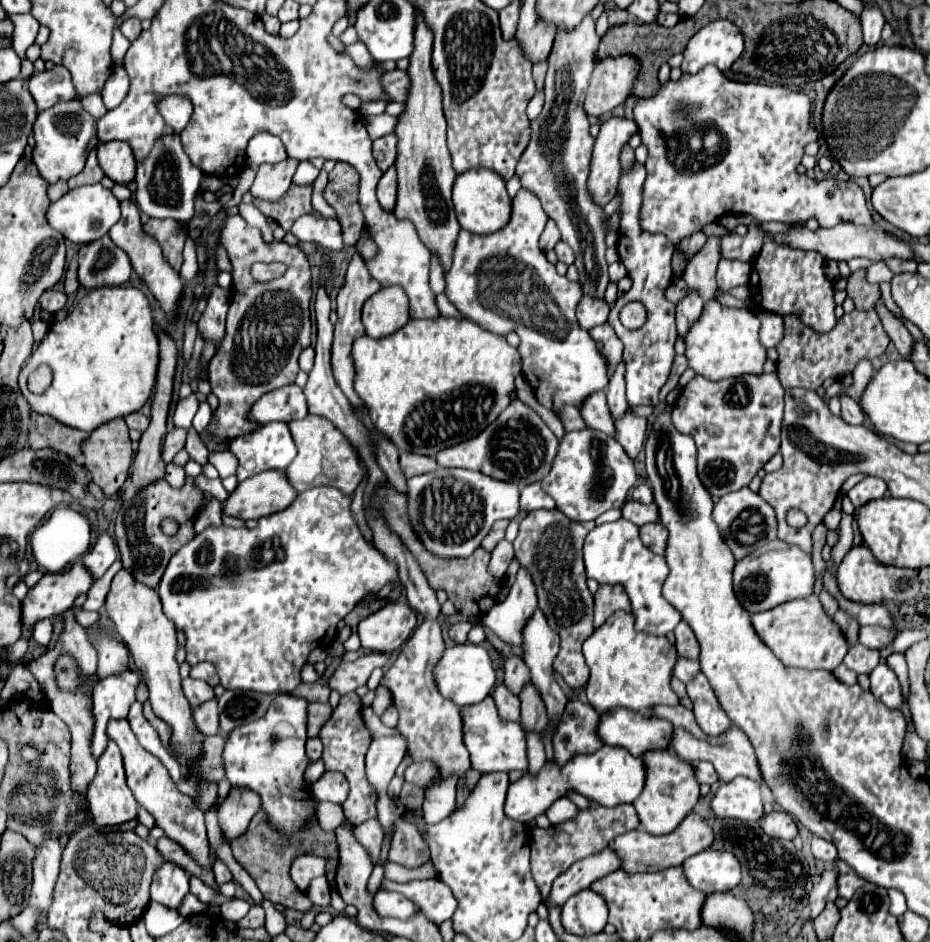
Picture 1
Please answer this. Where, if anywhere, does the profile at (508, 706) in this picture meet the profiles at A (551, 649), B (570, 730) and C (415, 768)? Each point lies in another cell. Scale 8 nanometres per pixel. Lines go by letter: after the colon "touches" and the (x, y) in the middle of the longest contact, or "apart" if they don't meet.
A: apart
B: apart
C: apart

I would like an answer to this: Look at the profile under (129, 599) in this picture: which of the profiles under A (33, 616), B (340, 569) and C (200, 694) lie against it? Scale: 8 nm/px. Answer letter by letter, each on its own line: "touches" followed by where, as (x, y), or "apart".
A: apart
B: touches (164, 611)
C: touches (185, 696)

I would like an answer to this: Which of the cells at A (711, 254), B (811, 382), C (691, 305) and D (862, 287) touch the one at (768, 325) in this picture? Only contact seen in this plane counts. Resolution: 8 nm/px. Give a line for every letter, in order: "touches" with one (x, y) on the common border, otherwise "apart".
A: apart
B: touches (784, 332)
C: apart
D: apart

